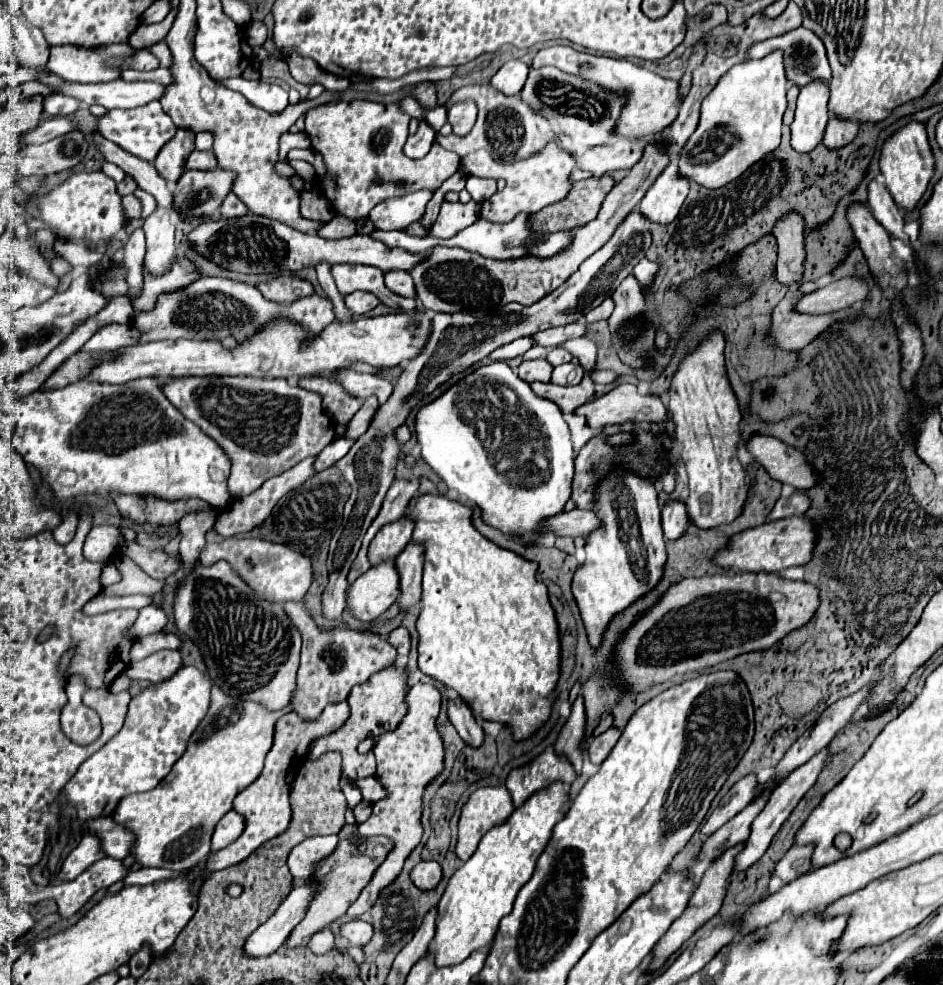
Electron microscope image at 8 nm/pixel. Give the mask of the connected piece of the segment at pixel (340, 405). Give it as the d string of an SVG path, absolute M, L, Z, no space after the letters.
M298 377L298 385L320 393L324 399L322 405L326 407L326 415L336 423L348 423L364 403L362 399L352 397L336 379L330 377Z

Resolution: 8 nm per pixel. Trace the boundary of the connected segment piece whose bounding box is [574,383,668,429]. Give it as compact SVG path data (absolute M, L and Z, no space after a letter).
M630 383L618 385L610 393L578 407L576 415L586 417L586 425L592 429L602 429L606 425L622 425L626 421L650 421L662 423L668 409L662 405L660 397L642 397L638 389Z

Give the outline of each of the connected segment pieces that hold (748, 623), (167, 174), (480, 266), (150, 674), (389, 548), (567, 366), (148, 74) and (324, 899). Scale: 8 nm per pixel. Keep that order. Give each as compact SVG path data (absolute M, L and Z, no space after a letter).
M734 573L734 575L712 575L700 579L684 579L672 585L662 601L652 607L624 637L618 645L614 665L622 681L630 683L632 691L644 691L656 683L682 677L692 671L702 671L728 661L736 655L750 651L764 651L784 639L788 633L806 625L818 611L820 597L818 587L806 581L790 581L772 573Z
M178 129L176 137L164 145L164 149L158 153L154 161L160 177L164 177L170 183L176 183L180 179L180 173L184 173L184 161L192 151L194 151L194 133Z
M648 145L644 157L628 171L628 175L612 187L612 191L606 195L602 209L594 221L588 225L576 229L576 237L570 243L568 249L558 253L552 259L516 259L516 261L498 261L488 259L482 255L472 255L466 249L460 247L434 247L432 253L426 257L426 261L418 263L410 275L416 283L416 295L424 303L426 309L436 313L490 313L500 309L500 305L506 305L510 301L532 305L540 301L540 297L552 293L552 289L560 287L578 267L582 261L586 261L604 241L612 237L616 231L616 225L628 217L628 213L634 211L634 207L640 203L640 199L646 195L650 185L656 181L656 177L664 171L668 165L668 155L662 153L660 145Z
M162 650L138 663L134 663L128 669L130 679L144 679L148 683L160 683L172 677L182 667L182 657L177 650Z
M408 517L388 523L386 527L380 529L380 533L376 533L376 537L370 543L368 549L370 563L378 565L386 559L398 557L410 539L412 539L412 521L408 521Z
M574 361L570 363L564 363L564 365L558 365L554 367L554 373L552 373L552 381L556 385L576 385L576 381L582 381L582 367Z
M154 69L154 71L122 71L124 81L156 81L162 85L172 85L172 73L170 69Z
M344 825L342 831L338 833L340 845L336 847L336 851L334 851L330 857L326 857L326 859L318 865L316 875L322 873L322 887L324 887L324 889L314 897L314 901L312 901L312 905L310 905L306 917L304 917L304 919L300 921L300 925L292 931L292 935L288 937L288 941L284 943L284 947L306 945L316 931L328 927L332 921L336 921L338 917L346 915L346 909L358 899L360 891L370 883L374 871L384 863L384 859L388 857L390 849L394 847L392 839L390 839L390 837L384 837L384 835L380 835L380 837L370 837L370 839L366 839L364 843L354 845L354 843L350 843L350 835L352 835L354 831L356 831L356 825Z

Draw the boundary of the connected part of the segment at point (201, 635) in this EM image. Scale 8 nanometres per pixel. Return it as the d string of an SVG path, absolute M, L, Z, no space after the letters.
M218 561L210 567L198 565L184 579L174 603L174 617L178 629L200 647L208 667L208 677L214 679L214 683L224 693L258 701L272 711L284 709L290 703L296 689L296 671L300 665L300 633L280 603L264 601L264 597L252 591L226 561Z

